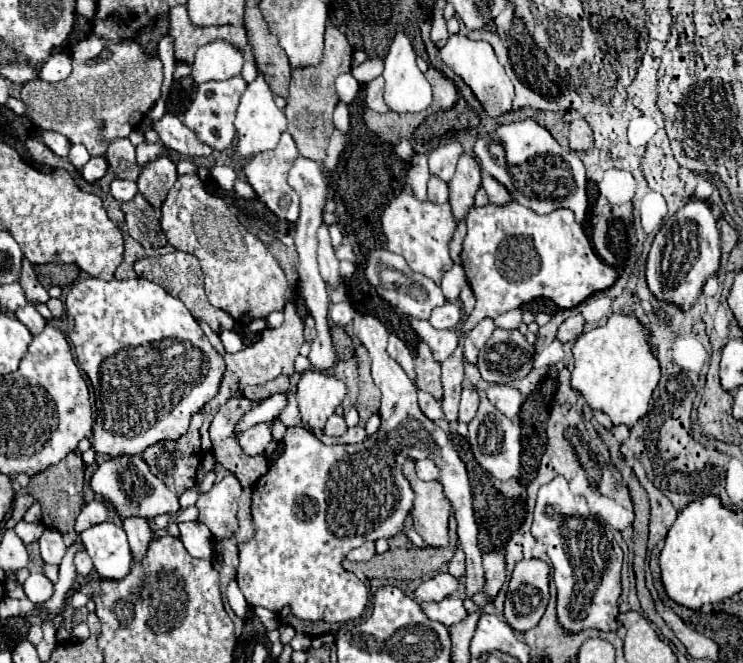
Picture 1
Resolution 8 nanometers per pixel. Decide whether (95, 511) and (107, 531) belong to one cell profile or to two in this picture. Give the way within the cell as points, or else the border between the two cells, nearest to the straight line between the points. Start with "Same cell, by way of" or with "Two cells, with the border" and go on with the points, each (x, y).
Two cells, with the border (79, 535), (79, 533), (82, 533), (84, 530), (87, 530), (88, 528), (95, 526), (96, 524), (106, 521)

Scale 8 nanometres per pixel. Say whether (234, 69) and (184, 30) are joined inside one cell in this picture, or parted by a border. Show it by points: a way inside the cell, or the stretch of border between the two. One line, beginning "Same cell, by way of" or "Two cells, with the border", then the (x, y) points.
Two cells, with the border (191, 65), (194, 63), (197, 49), (200, 46), (214, 42), (214, 40), (230, 41), (244, 54)

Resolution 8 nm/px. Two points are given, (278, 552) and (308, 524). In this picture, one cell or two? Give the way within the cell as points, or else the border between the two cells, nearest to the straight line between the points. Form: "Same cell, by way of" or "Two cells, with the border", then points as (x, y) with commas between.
Same cell, by way of (298, 546)

